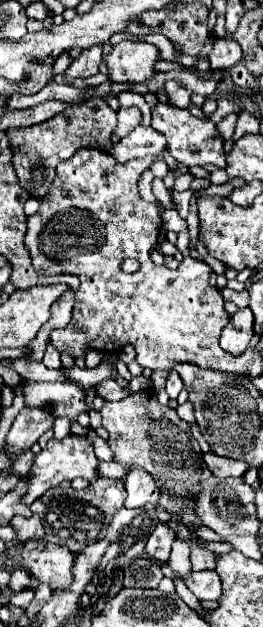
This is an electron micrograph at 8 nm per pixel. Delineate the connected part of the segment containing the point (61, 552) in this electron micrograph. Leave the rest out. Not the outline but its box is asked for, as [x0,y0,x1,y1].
[22,541,76,591]

